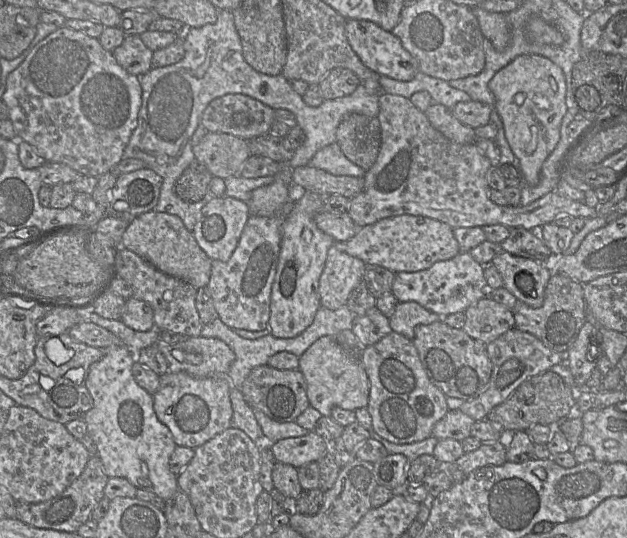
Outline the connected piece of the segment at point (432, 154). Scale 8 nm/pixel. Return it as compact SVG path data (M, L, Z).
M380 92L380 150L375 163L364 175L363 191L350 199L349 216L358 228L381 219L415 215L429 217L453 228L501 224L531 231L552 223L558 216L596 217L596 208L552 191L524 206L499 206L488 197L489 159L474 143L457 144L437 131L425 113L408 98Z

